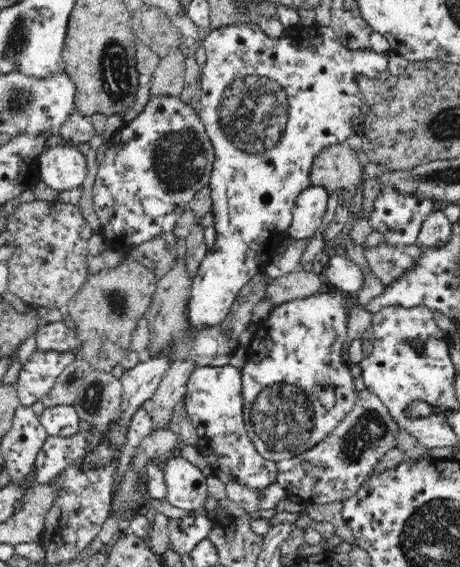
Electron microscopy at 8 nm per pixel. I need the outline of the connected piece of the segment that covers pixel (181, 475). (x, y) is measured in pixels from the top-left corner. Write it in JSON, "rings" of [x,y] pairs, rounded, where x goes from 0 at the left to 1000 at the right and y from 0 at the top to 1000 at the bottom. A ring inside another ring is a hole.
{"rings":[[[367,804],[357,817],[354,834],[363,857],[363,884],[398,899],[433,899],[433,894],[439,894],[443,884],[454,877],[452,855],[448,855],[450,841],[426,820],[417,820],[413,813],[404,813],[396,806],[378,810]]]}

